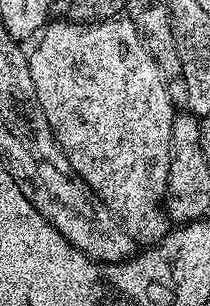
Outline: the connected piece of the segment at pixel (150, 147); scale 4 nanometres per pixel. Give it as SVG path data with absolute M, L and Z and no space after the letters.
M120 17L117 19L106 19L100 23L66 22L48 22L47 26L43 28L41 34L38 36L37 42L39 44L33 49L30 48L29 62L31 65L33 85L37 89L37 101L49 121L51 130L55 132L55 139L59 143L59 147L65 153L65 157L69 157L69 165L73 165L75 173L80 175L89 185L89 189L93 189L96 197L114 215L119 216L123 228L134 237L136 244L154 245L160 243L169 230L168 215L164 210L164 199L167 196L167 178L169 177L170 167L170 129L173 127L174 117L177 114L177 108L171 102L171 90L167 88L167 79L163 74L163 70L157 65L157 61L153 61L153 57L149 57L149 49L145 49L141 37L137 33L137 29L131 24L130 19Z

